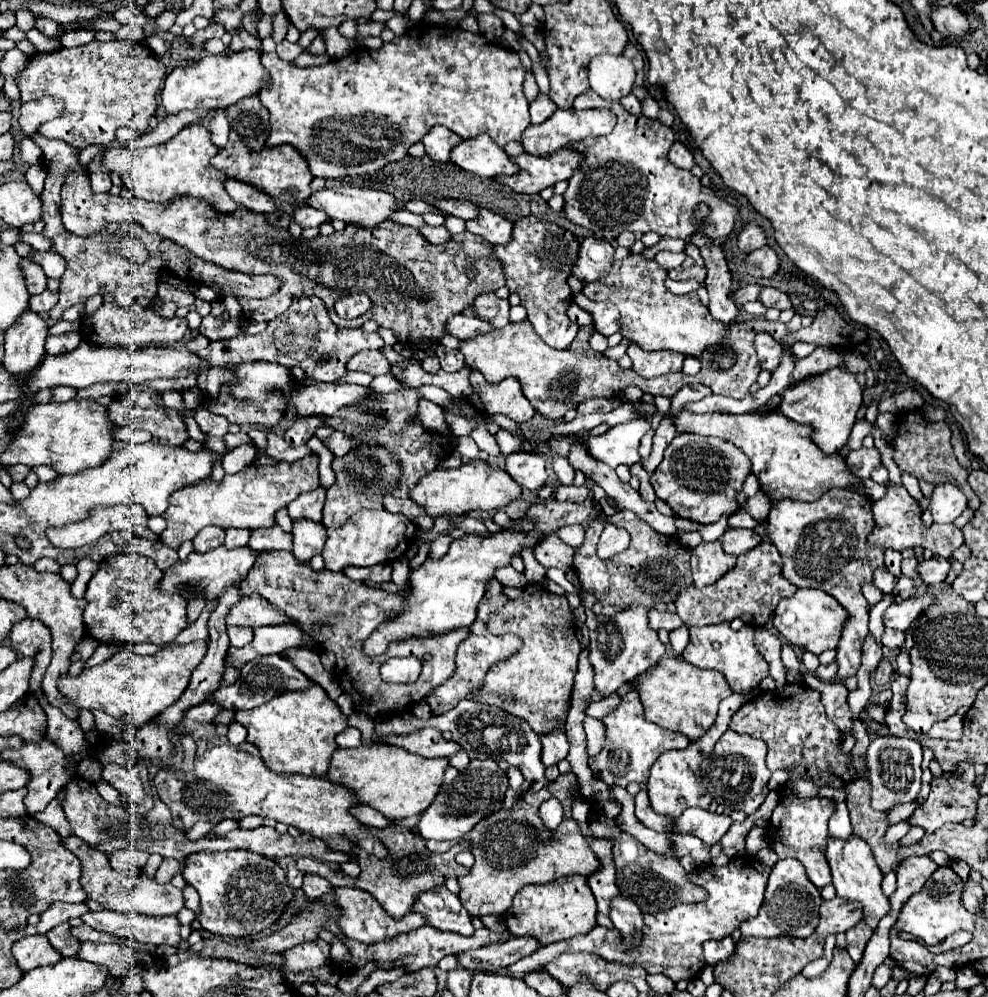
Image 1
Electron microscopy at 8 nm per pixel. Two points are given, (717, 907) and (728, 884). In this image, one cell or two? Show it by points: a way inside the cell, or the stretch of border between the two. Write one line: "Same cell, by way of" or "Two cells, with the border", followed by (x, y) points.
Same cell, by way of (729, 902)

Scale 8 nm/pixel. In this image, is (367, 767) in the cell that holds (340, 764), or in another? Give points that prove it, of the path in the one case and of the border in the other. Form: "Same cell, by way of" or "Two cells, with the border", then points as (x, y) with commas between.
Same cell, by way of (353, 768)

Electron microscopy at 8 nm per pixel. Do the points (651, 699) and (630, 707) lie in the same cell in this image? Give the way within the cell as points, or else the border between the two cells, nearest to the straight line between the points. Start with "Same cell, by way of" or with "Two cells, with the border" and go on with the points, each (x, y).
Two cells, with the border (632, 691), (635, 691), (639, 696), (639, 701), (643, 706), (644, 718), (647, 721), (658, 724), (658, 726), (668, 730), (681, 732), (691, 741)

